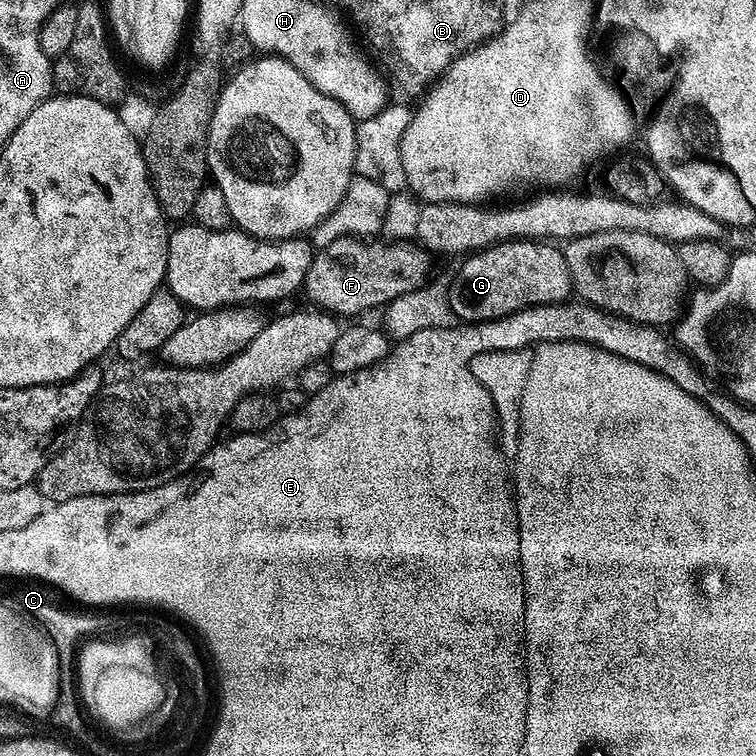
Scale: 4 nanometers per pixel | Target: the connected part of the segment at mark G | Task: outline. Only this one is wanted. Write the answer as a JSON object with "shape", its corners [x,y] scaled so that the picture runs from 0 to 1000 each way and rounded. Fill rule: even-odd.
{"shape":[[[675,316],[626,332],[620,343],[603,360],[598,377],[590,382],[593,403],[604,425],[631,429],[639,423],[657,423],[692,407],[713,402],[745,402],[758,390],[754,352],[749,352],[745,332],[734,321],[713,316]]]}

